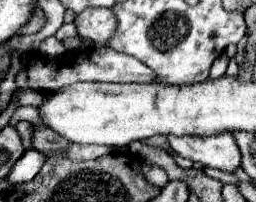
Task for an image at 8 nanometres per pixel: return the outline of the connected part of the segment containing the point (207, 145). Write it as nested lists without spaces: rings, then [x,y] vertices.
[[[230,132],[218,136],[168,136],[172,150],[192,162],[234,174],[240,168],[240,150]]]

